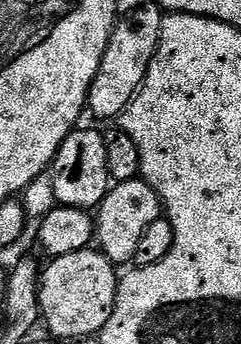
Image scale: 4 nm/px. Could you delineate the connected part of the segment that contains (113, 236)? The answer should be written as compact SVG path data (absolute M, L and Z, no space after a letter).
M138 176L110 185L107 196L95 210L95 242L102 254L113 263L114 267L128 267L133 262L139 239L143 232L163 217L161 197Z

